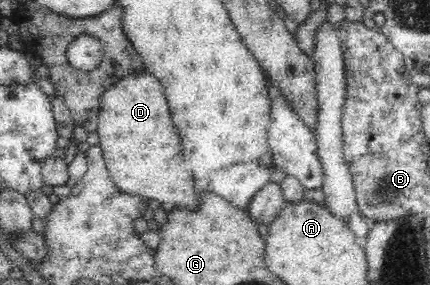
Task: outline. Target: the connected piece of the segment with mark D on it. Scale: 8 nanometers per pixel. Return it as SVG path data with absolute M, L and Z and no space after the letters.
M145 71L124 77L102 95L96 134L111 180L123 193L157 200L161 205L167 202L185 206L189 211L198 209L194 184L177 184L188 176L183 170L181 140L172 122L165 89L153 75Z

